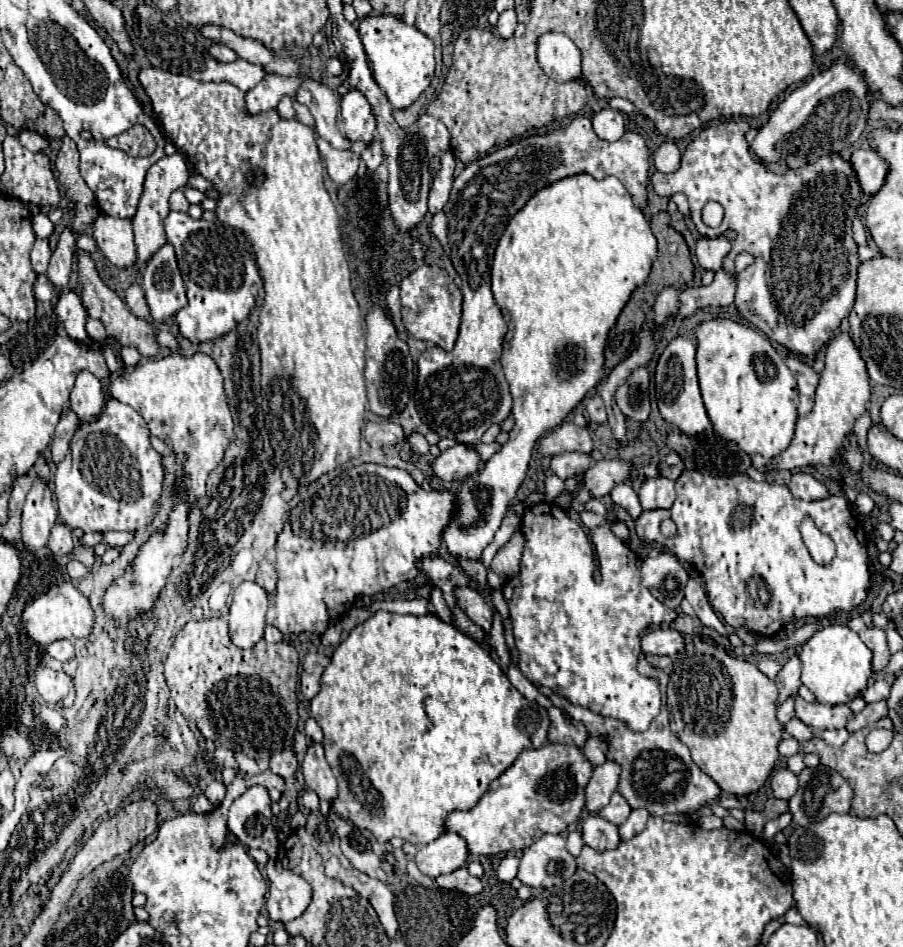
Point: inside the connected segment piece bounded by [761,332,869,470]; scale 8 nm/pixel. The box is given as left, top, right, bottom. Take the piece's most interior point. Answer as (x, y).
(842, 395)

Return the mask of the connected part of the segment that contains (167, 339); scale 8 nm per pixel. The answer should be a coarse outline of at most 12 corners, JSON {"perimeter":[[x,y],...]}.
{"perimeter":[[159,332],[159,346],[179,350],[181,344],[171,332]]}

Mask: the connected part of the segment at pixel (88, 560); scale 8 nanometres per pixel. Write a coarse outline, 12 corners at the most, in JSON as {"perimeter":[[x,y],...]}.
{"perimeter":[[79,544],[73,558],[93,566],[95,554],[91,546]]}

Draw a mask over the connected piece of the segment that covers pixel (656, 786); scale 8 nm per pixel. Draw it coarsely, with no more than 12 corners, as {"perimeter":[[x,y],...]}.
{"perimeter":[[557,692],[551,702],[609,738],[619,792],[653,816],[711,804],[719,786],[671,732],[665,704],[645,732]]}

